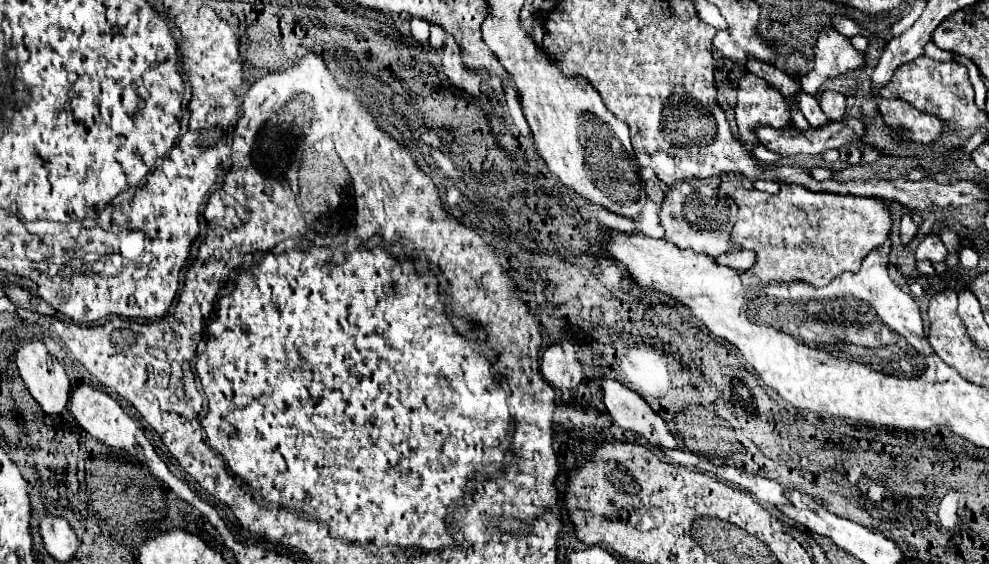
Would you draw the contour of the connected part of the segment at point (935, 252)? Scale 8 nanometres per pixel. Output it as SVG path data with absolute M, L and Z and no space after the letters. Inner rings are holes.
M928 234L916 248L914 252L914 258L920 262L920 260L930 260L930 262L944 262L946 260L946 246L942 244L940 236L938 234Z

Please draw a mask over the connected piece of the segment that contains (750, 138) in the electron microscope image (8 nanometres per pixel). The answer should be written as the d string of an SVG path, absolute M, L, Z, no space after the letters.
M746 74L738 86L738 104L736 104L736 122L738 134L744 144L758 146L754 128L772 126L786 128L790 126L790 112L786 98L770 88L762 78Z

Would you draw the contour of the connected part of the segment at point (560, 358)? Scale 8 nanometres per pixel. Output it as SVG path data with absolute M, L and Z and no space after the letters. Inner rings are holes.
M566 340L554 342L548 346L548 350L542 356L540 372L548 380L548 384L552 384L560 390L564 390L564 388L572 390L584 378L582 366L576 360L574 350L566 350Z

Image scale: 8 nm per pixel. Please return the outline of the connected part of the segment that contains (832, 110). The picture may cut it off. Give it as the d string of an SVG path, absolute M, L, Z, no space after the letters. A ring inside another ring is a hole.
M828 90L822 96L822 108L830 120L842 120L846 116L846 96Z

